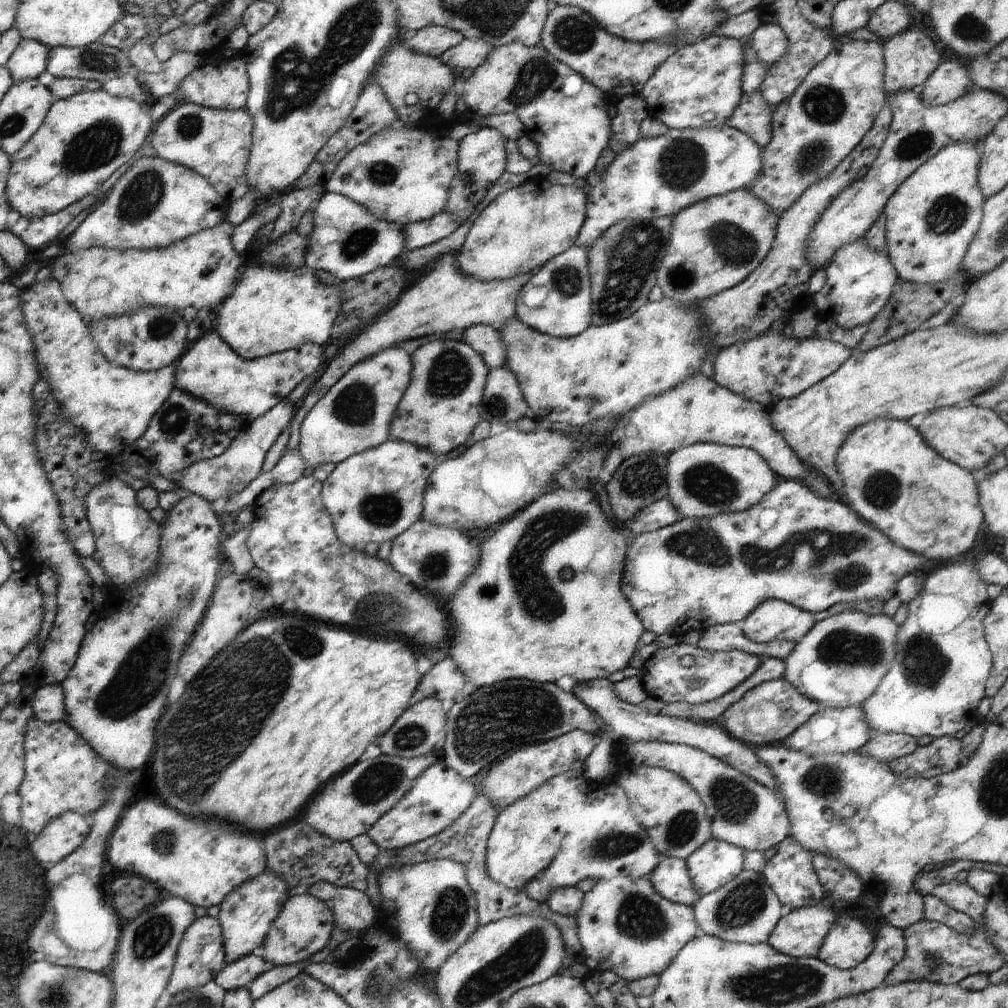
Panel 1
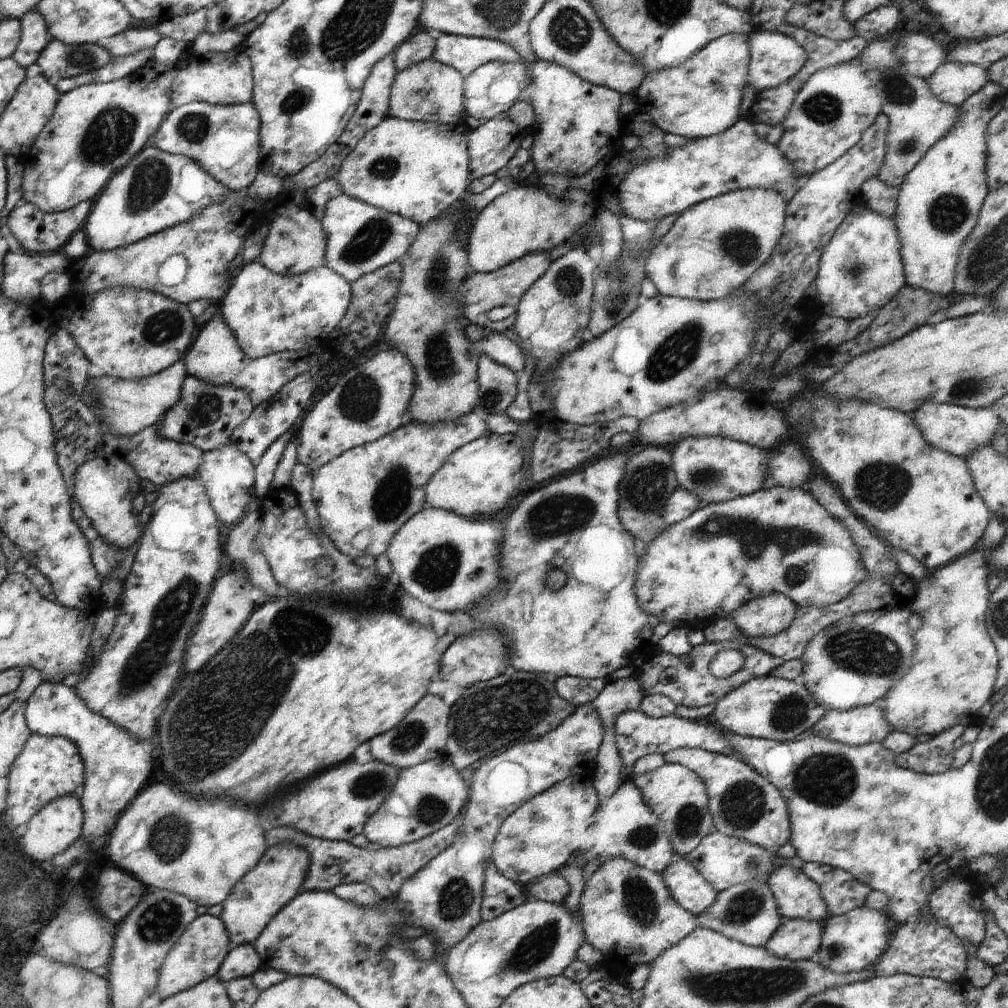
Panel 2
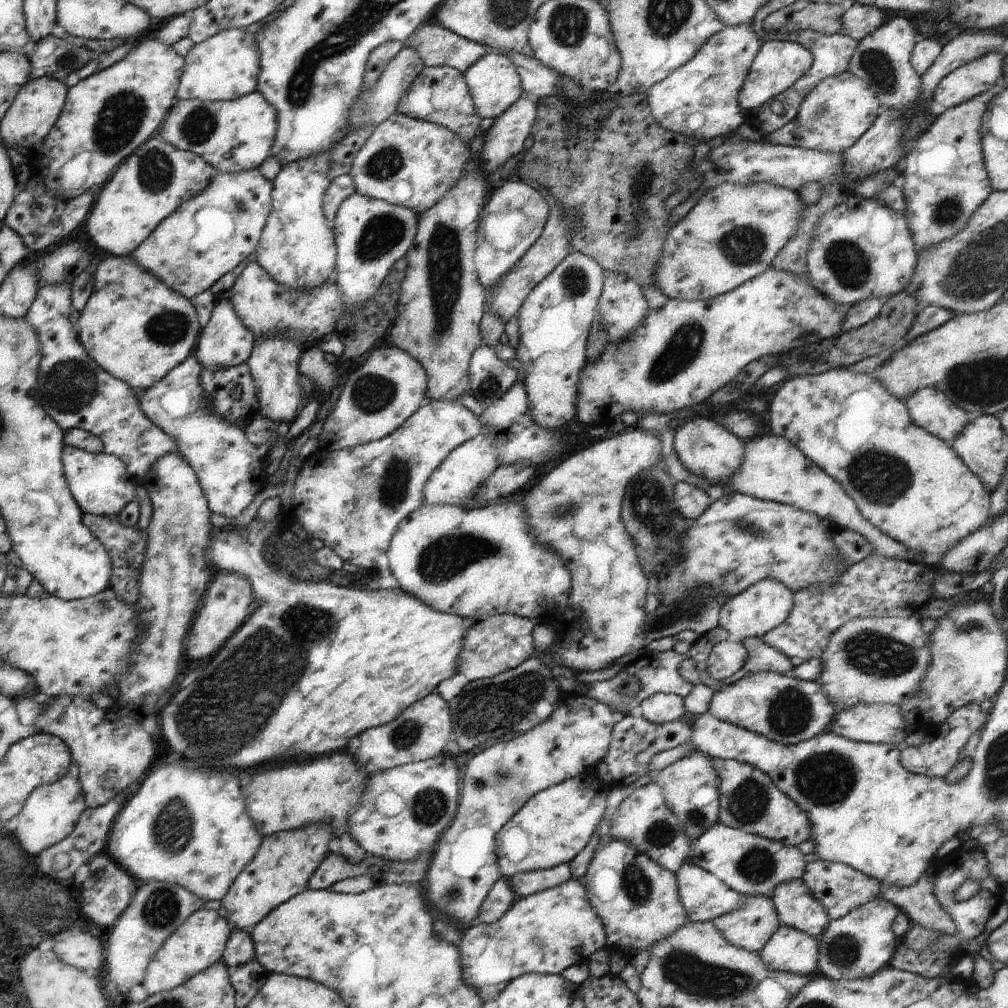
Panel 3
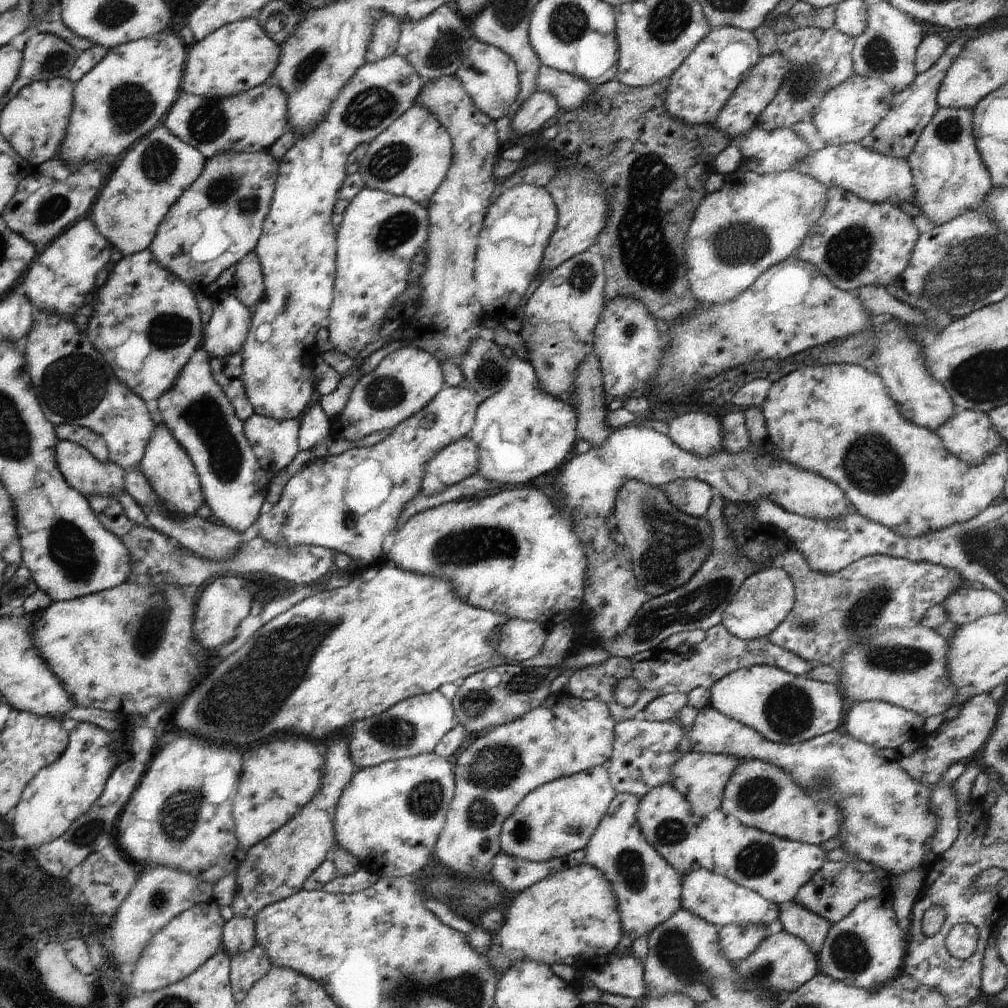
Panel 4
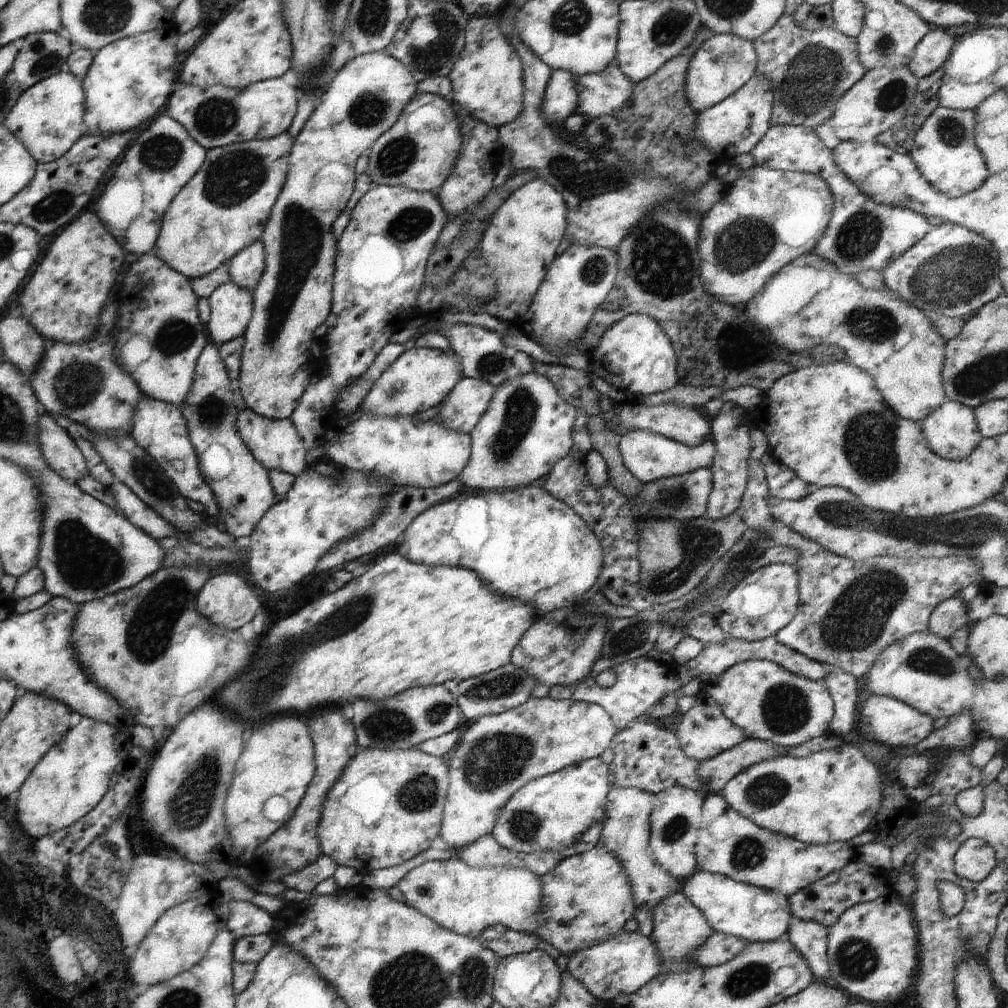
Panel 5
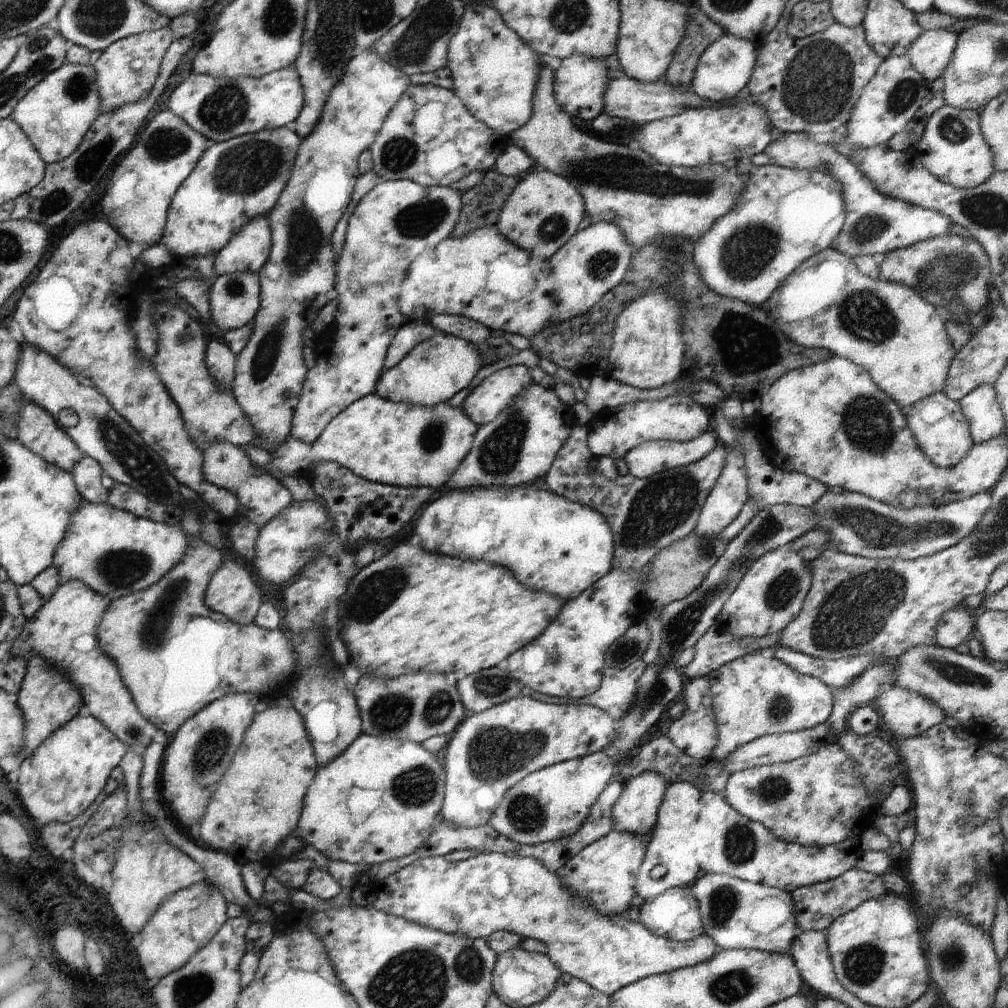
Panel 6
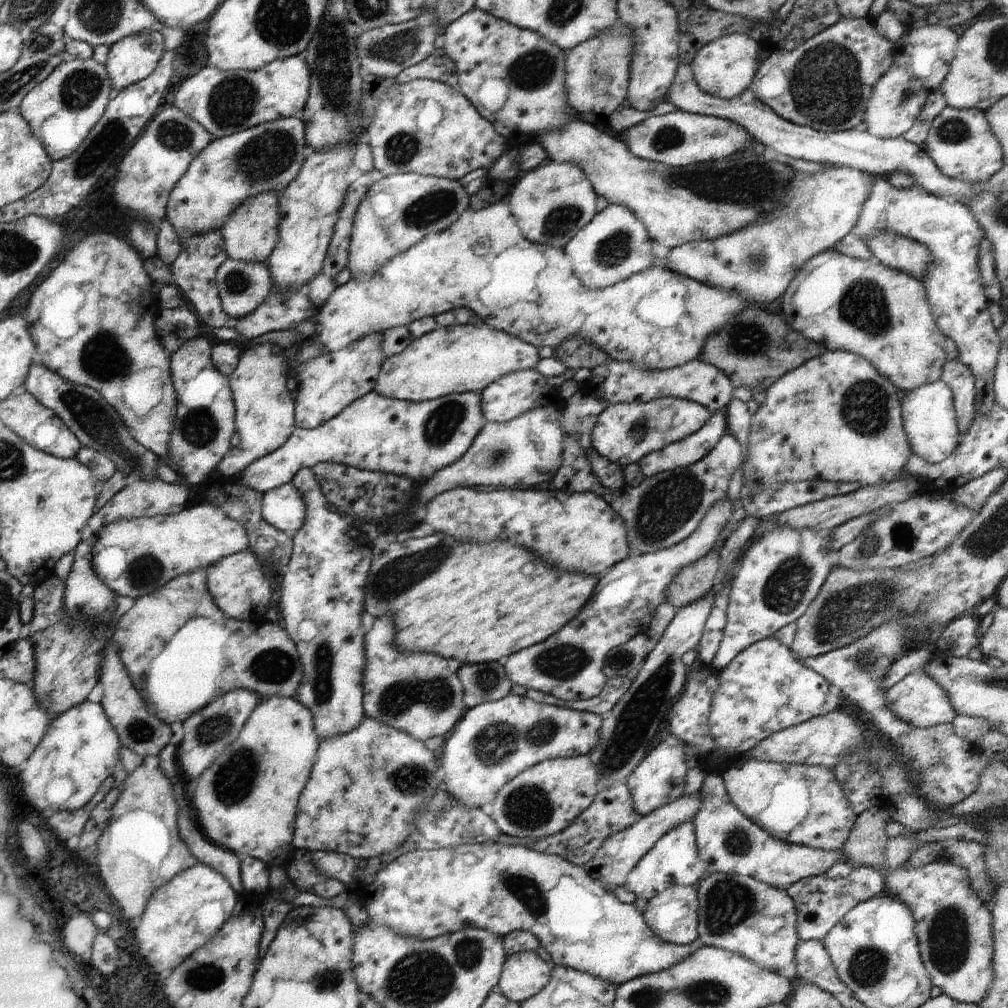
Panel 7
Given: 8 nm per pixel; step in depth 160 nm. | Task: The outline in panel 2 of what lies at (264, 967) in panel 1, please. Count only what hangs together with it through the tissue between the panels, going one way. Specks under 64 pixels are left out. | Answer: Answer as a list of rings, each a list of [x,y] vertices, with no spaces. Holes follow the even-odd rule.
[[[238,945],[225,956],[216,976],[223,984],[228,984],[234,979],[252,976],[261,968],[261,964],[253,945]]]

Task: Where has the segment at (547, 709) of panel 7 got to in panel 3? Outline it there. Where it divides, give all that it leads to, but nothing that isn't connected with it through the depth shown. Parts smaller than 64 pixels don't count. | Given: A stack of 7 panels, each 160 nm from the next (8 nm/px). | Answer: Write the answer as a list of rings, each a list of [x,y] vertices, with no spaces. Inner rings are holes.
[[[563,694],[548,720],[524,734],[491,743],[468,762],[462,772],[465,778],[461,779],[455,817],[437,842],[422,883],[424,894],[440,914],[460,922],[463,931],[472,926],[472,922],[479,918],[482,903],[490,889],[502,878],[497,857],[497,832],[532,795],[579,774],[593,772],[596,764],[606,756],[617,721],[616,712],[603,702],[586,695]]]

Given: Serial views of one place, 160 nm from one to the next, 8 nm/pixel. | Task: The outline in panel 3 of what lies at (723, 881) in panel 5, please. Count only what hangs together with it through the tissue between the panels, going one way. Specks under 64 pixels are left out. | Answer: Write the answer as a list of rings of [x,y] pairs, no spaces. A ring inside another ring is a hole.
[[[684,863],[675,875],[679,897],[689,921],[713,921],[717,916],[738,909],[742,895],[711,872],[692,863]]]

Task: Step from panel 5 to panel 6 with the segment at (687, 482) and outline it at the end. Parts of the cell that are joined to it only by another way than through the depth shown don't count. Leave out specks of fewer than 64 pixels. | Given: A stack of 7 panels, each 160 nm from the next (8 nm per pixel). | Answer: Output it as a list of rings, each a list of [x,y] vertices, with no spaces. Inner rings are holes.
[[[578,425],[572,428],[546,474],[546,484],[554,494],[594,508],[606,518],[614,538],[613,568],[647,568],[662,548],[686,538],[696,529],[704,502],[726,464],[726,445],[720,442],[710,454],[689,466],[664,470],[649,478],[625,475],[608,481],[598,470],[592,470],[588,436],[589,429]]]

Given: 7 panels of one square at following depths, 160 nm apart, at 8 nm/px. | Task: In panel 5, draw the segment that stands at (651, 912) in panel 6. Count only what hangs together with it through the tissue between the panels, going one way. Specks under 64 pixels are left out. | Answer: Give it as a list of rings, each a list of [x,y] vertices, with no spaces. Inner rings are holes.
[[[674,892],[670,896],[666,896],[654,910],[654,928],[649,938],[652,940],[656,950],[660,952],[660,958],[664,962],[664,970],[662,974],[674,974],[680,968],[680,960],[688,958],[690,952],[699,950],[707,941],[708,938],[715,934],[715,931],[708,925],[706,918],[700,913],[700,910],[690,903],[690,900],[682,892]]]

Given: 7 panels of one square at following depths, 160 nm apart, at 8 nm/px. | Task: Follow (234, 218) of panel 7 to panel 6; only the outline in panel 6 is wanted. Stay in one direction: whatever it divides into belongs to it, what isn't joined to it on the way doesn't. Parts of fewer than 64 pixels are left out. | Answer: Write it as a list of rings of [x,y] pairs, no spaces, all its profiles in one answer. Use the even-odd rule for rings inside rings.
[[[267,214],[248,220],[232,238],[214,262],[216,274],[230,272],[258,273],[268,261],[272,250],[272,230]]]

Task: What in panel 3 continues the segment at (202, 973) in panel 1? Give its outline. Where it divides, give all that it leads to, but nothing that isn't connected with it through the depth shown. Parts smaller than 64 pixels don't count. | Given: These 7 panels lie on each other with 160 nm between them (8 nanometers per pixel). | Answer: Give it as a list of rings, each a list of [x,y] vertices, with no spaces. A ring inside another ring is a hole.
[[[201,909],[190,914],[184,922],[170,934],[160,949],[150,960],[146,975],[142,980],[142,987],[148,995],[170,991],[187,982],[191,977],[197,976],[210,968],[212,964],[221,961],[226,943],[230,938],[232,928],[217,912],[217,910]]]

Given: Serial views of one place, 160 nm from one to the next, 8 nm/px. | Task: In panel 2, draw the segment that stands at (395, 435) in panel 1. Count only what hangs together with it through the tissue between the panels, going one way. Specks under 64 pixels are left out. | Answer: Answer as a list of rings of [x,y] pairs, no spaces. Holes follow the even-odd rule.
[[[452,208],[438,219],[420,225],[416,240],[408,248],[400,262],[403,266],[402,280],[399,286],[395,307],[389,314],[380,339],[386,340],[398,349],[413,364],[415,370],[415,390],[408,401],[407,411],[413,420],[425,425],[438,425],[477,411],[476,401],[479,397],[477,370],[482,354],[463,331],[467,324],[459,313],[462,308],[457,298],[457,288],[471,273],[467,252],[462,250],[460,240],[456,238],[456,228],[464,214]]]

